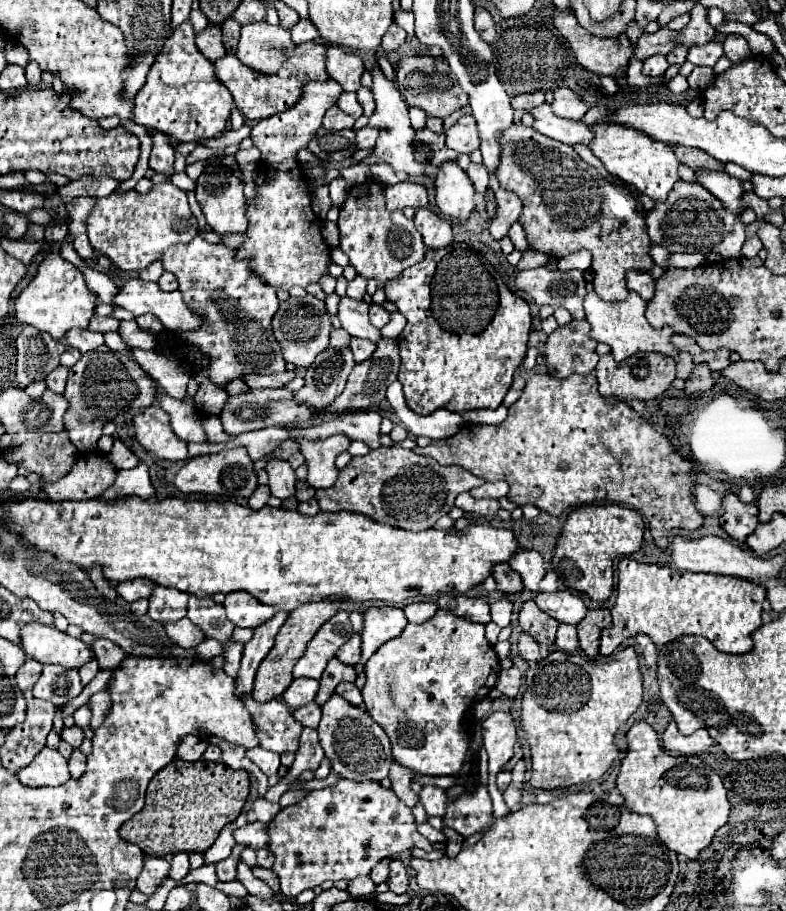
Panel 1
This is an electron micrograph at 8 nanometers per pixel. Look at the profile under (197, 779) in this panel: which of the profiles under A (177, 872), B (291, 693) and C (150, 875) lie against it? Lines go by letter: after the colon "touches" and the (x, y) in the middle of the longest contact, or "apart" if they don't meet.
A: touches (180, 852)
B: apart
C: touches (157, 856)

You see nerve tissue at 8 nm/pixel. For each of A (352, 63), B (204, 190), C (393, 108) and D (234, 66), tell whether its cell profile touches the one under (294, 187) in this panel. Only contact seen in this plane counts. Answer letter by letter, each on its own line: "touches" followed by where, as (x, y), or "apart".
A: touches (338, 83)
B: touches (247, 217)
C: apart
D: touches (298, 98)

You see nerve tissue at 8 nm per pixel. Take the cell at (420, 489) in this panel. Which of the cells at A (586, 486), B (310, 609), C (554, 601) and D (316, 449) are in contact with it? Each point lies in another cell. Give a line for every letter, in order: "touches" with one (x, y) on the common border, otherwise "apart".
A: touches (450, 465)
B: apart
C: apart
D: touches (332, 484)

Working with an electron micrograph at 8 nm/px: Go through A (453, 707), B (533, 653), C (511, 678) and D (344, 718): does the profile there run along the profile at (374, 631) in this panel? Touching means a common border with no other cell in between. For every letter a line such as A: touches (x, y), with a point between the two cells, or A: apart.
A: touches (385, 641)
B: apart
C: apart
D: apart

